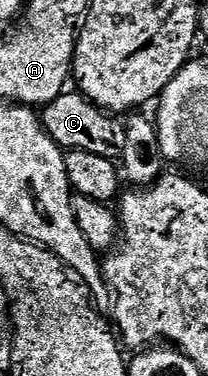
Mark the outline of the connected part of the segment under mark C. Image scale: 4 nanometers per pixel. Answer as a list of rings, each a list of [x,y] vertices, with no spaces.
[[[65,90],[57,100],[43,105],[42,121],[46,134],[64,152],[85,152],[99,154],[101,158],[119,161],[126,149],[127,130],[123,119],[102,111],[96,104],[89,102],[76,90]]]

